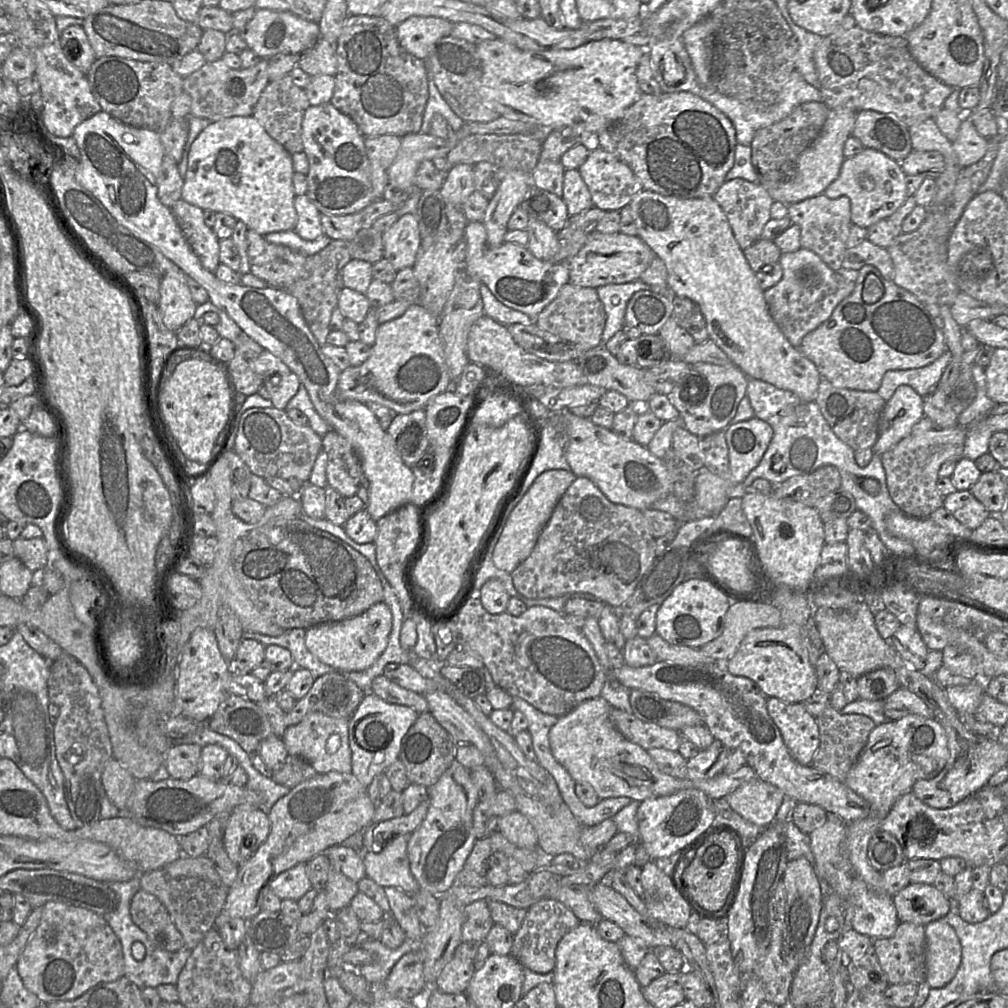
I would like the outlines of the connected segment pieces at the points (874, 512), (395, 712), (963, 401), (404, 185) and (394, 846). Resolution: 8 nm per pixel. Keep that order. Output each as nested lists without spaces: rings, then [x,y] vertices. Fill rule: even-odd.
[[[754,378],[747,380],[746,396],[749,398],[754,416],[772,427],[773,437],[758,466],[743,480],[744,487],[749,487],[759,478],[769,481],[772,485],[778,485],[793,476],[809,474],[822,466],[833,465],[841,476],[841,485],[837,491],[848,492],[853,496],[856,510],[862,511],[870,518],[871,529],[877,532],[885,547],[900,554],[914,551],[910,543],[891,535],[886,529],[886,516],[903,512],[888,493],[881,455],[874,454],[865,467],[857,465],[854,459],[855,451],[833,433],[815,401],[805,402],[790,391]],[[866,478],[873,478],[879,482],[878,494],[871,495],[863,489],[861,481]]]
[[[372,692],[366,693],[348,724],[351,773],[364,786],[368,786],[377,774],[398,760],[401,741],[418,716],[419,713],[410,707],[390,704]]]
[[[941,305],[940,312],[944,320],[944,336],[946,349],[952,354],[952,361],[945,369],[939,384],[924,399],[924,416],[931,419],[937,425],[948,428],[959,425],[959,417],[962,412],[975,400],[977,394],[976,381],[970,369],[975,365],[975,360],[982,352],[983,344],[973,350],[964,351],[961,345],[962,329],[951,313],[949,305]]]
[[[463,126],[447,139],[424,133],[409,133],[402,136],[397,156],[387,169],[390,190],[412,192],[419,164],[423,160],[447,155],[467,136],[469,132]]]
[[[400,835],[381,849],[362,851],[366,876],[382,887],[396,887],[409,894],[419,891],[419,883],[410,869],[408,837]]]

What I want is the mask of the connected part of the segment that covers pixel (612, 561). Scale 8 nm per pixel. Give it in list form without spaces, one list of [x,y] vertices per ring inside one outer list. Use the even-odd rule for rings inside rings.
[[[576,477],[555,506],[531,554],[510,574],[515,589],[529,599],[589,593],[605,605],[616,608],[631,597],[655,556],[656,539],[643,513],[611,502],[590,479]]]

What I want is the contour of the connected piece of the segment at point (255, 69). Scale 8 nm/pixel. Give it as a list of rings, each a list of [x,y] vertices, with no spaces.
[[[262,58],[247,69],[232,69],[222,59],[218,59],[206,62],[201,68],[184,77],[183,88],[192,100],[191,116],[215,122],[233,116],[253,115],[259,97],[269,82],[268,59]]]

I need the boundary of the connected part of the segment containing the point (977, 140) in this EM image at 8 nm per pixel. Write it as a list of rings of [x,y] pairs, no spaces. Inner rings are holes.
[[[962,116],[956,140],[952,148],[961,167],[978,162],[987,152],[988,140],[978,134],[972,121]]]

